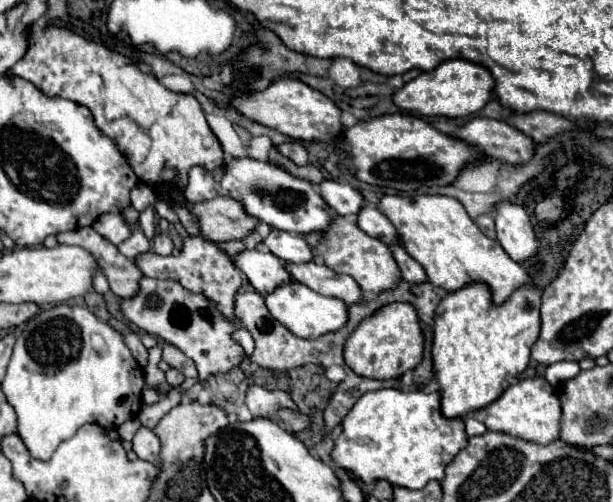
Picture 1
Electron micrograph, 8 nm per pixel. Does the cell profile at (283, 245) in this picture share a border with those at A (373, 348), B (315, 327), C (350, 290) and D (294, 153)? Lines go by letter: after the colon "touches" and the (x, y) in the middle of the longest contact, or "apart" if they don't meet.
A: apart
B: apart
C: touches (299, 263)
D: apart

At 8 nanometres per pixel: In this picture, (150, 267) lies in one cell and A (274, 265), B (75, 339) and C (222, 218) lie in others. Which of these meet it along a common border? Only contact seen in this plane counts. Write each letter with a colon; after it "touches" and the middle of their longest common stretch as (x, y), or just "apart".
A: touches (237, 269)
B: apart
C: touches (206, 239)

